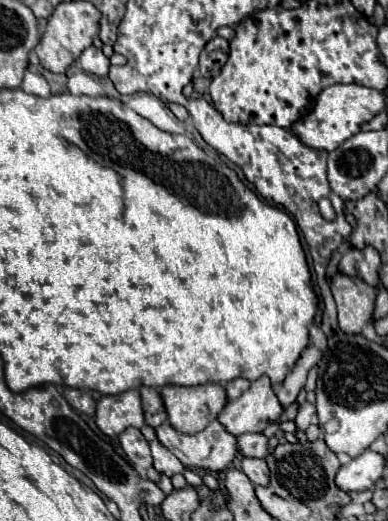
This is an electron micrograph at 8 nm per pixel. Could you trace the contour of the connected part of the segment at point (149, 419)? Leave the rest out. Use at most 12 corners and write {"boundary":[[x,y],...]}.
{"boundary":[[139,387],[145,423],[159,427],[165,413],[159,391]]}

